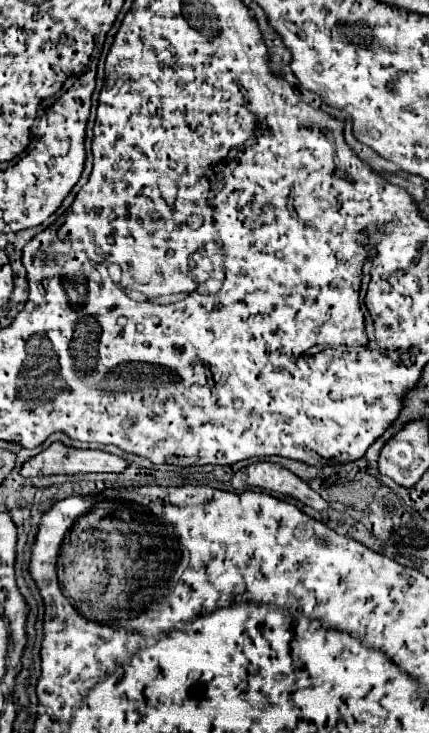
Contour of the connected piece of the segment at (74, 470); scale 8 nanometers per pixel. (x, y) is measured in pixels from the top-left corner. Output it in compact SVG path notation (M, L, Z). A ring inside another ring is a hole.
M60 442L30 458L20 474L24 478L50 474L86 474L86 472L124 472L128 462L120 456L102 450L76 450Z

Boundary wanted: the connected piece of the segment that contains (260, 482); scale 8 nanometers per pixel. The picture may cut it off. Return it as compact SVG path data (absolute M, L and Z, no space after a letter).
M274 462L250 464L248 468L238 470L230 484L234 490L242 490L246 486L256 486L262 490L286 494L320 512L328 508L328 502L324 498L320 498L320 494L316 494L304 480L300 480L290 470L286 470L284 466L274 464Z

